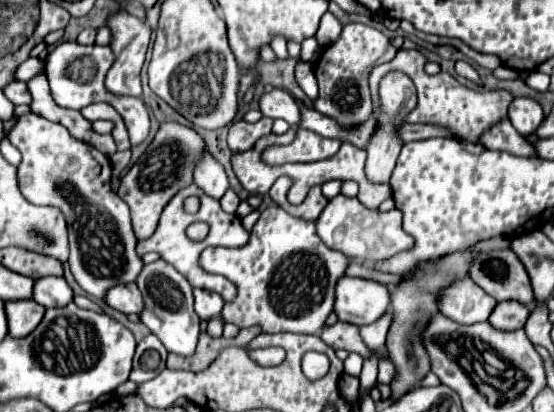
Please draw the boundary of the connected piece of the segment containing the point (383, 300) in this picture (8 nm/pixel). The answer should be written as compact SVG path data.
M343 277L337 283L335 313L339 315L339 321L357 327L375 323L387 313L389 303L389 289L383 283L359 277Z

